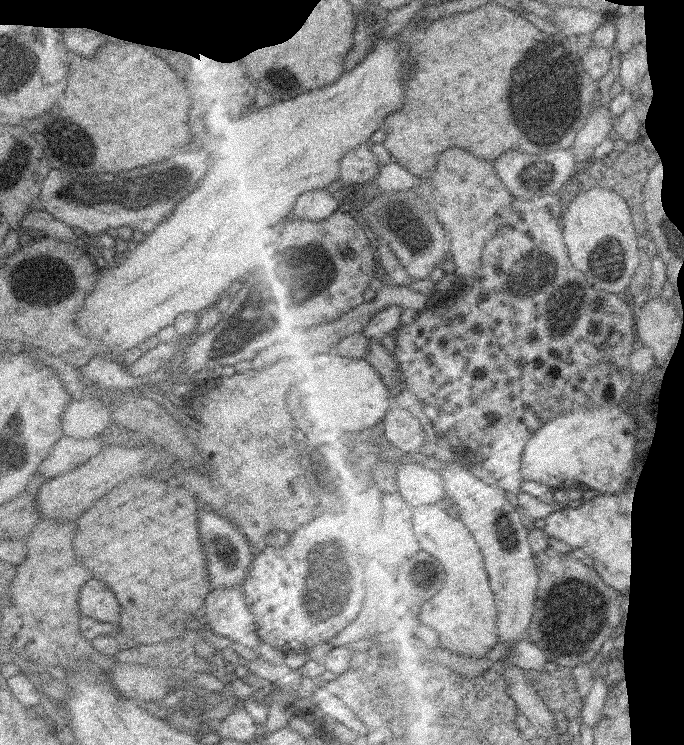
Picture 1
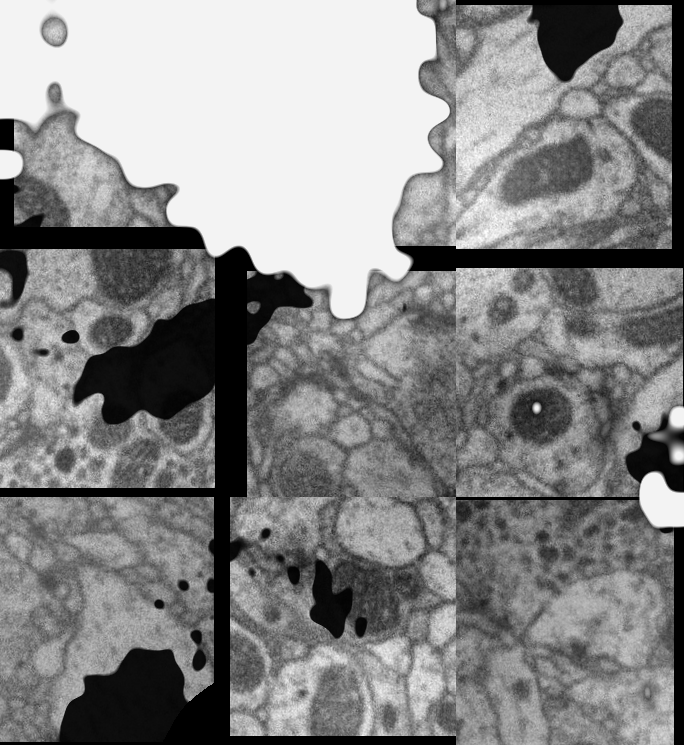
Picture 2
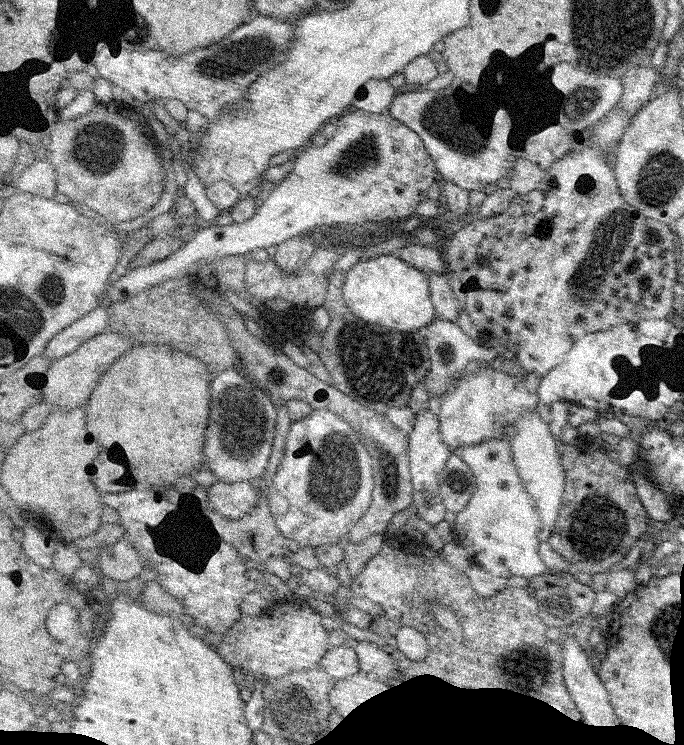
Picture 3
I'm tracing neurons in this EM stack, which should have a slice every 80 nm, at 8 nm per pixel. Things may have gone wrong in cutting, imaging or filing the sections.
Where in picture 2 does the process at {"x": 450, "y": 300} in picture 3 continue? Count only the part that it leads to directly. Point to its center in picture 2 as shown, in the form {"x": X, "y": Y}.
{"x": 432, "y": 515}

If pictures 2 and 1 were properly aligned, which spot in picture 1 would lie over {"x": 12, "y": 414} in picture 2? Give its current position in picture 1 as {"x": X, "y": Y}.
{"x": 441, "y": 269}

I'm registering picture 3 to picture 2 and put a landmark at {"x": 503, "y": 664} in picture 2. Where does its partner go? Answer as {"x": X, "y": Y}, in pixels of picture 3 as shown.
{"x": 519, "y": 415}

